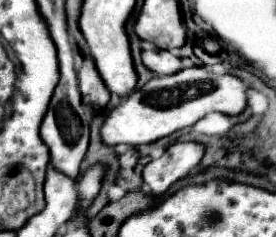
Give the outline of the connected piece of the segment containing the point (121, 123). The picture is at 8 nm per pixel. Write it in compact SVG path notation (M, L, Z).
M202 67L182 69L168 77L148 81L142 89L134 91L120 107L112 109L102 125L102 141L108 145L146 145L154 143L178 129L190 127L206 113L218 111L226 115L238 115L246 107L246 85L234 75L214 75Z

